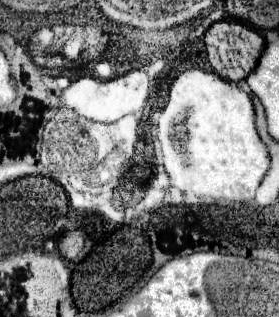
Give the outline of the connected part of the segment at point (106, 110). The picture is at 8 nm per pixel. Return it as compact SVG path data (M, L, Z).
M143 68L129 70L123 76L117 76L113 80L97 80L97 82L89 82L89 84L73 82L61 94L61 102L67 108L75 110L79 116L85 116L85 118L97 120L97 122L115 122L115 120L123 118L125 114L137 112L147 104L147 98L149 98L149 76Z

